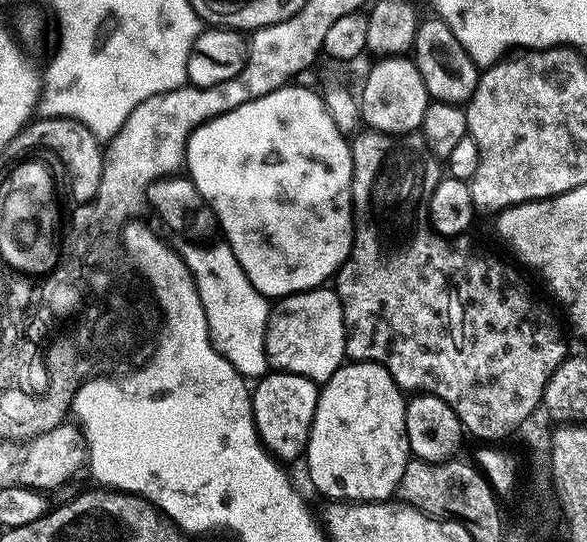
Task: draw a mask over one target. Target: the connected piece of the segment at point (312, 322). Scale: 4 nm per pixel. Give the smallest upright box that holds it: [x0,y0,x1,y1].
[265,287,347,383]

